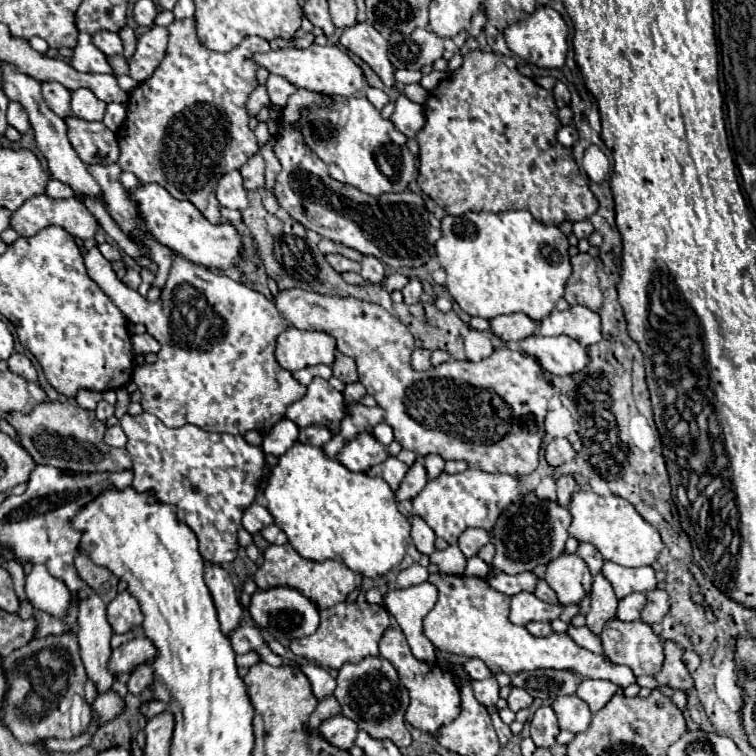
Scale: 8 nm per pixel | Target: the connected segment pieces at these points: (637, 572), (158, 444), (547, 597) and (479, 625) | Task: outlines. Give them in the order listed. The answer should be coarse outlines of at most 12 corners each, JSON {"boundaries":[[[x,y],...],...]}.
{"boundaries":[[[606,561],[602,575],[618,599],[656,589],[654,569]],[[124,415],[132,487],[234,561],[266,469],[242,435]],[[544,579],[538,581],[534,595],[548,603],[558,603],[556,593]],[[428,577],[424,619],[438,651],[490,671],[566,669],[636,681],[568,633],[534,637],[508,621],[510,597],[480,577]]]}

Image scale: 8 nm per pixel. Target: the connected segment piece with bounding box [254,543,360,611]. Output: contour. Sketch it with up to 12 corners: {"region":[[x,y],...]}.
{"region":[[270,545],[254,581],[298,589],[320,611],[346,601],[360,575],[342,561]]}

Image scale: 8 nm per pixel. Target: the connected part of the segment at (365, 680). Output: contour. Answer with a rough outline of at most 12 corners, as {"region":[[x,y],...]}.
{"region":[[390,661],[344,663],[334,697],[374,739],[412,745]]}

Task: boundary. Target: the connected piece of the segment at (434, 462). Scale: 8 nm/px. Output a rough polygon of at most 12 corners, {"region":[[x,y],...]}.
{"region":[[426,455],[424,467],[428,477],[440,477],[444,459],[438,455]]}

